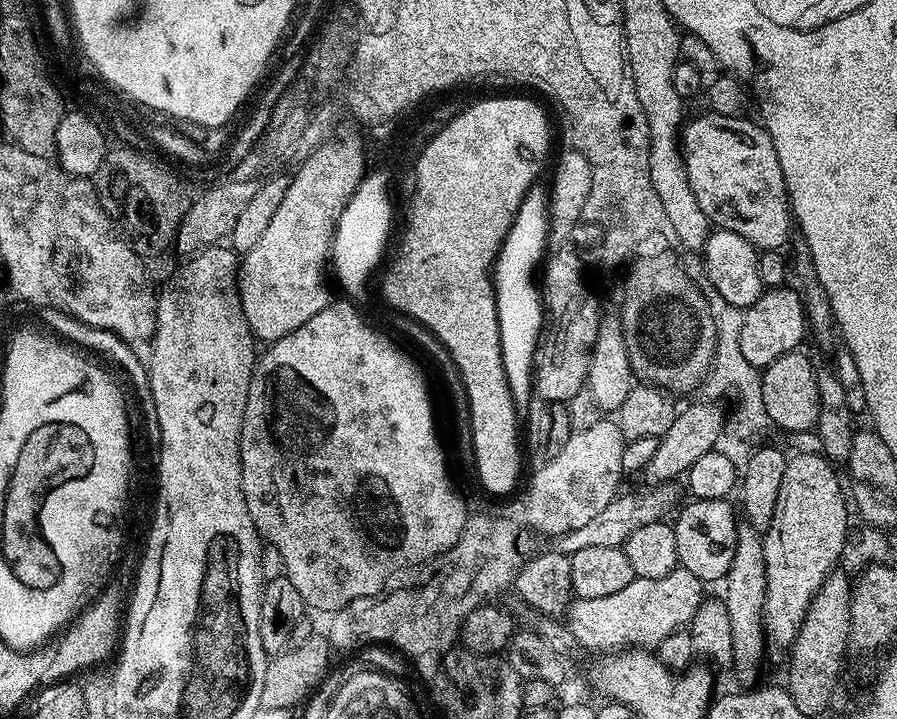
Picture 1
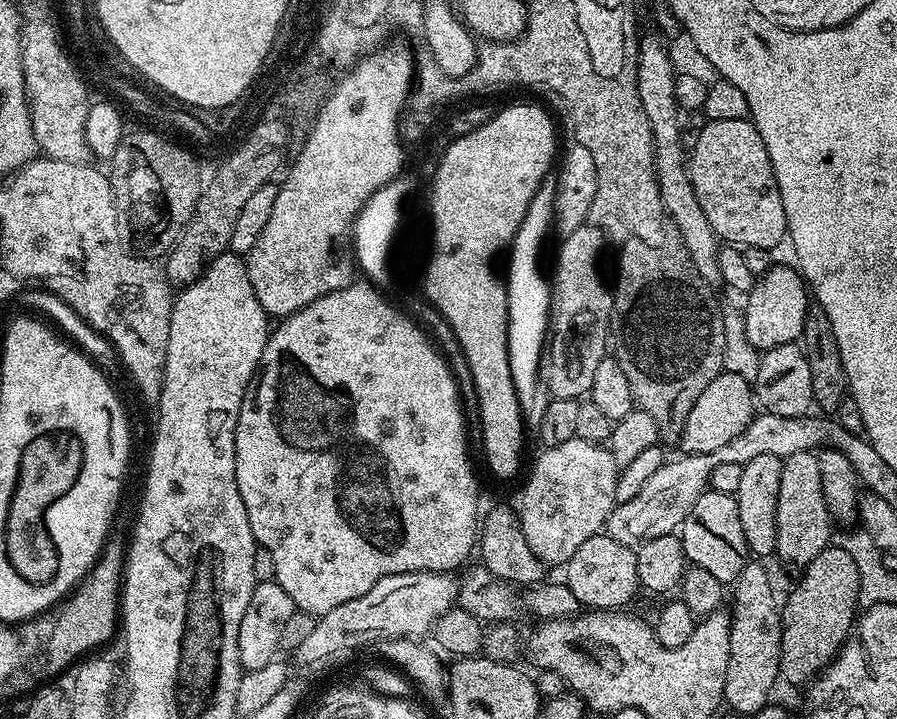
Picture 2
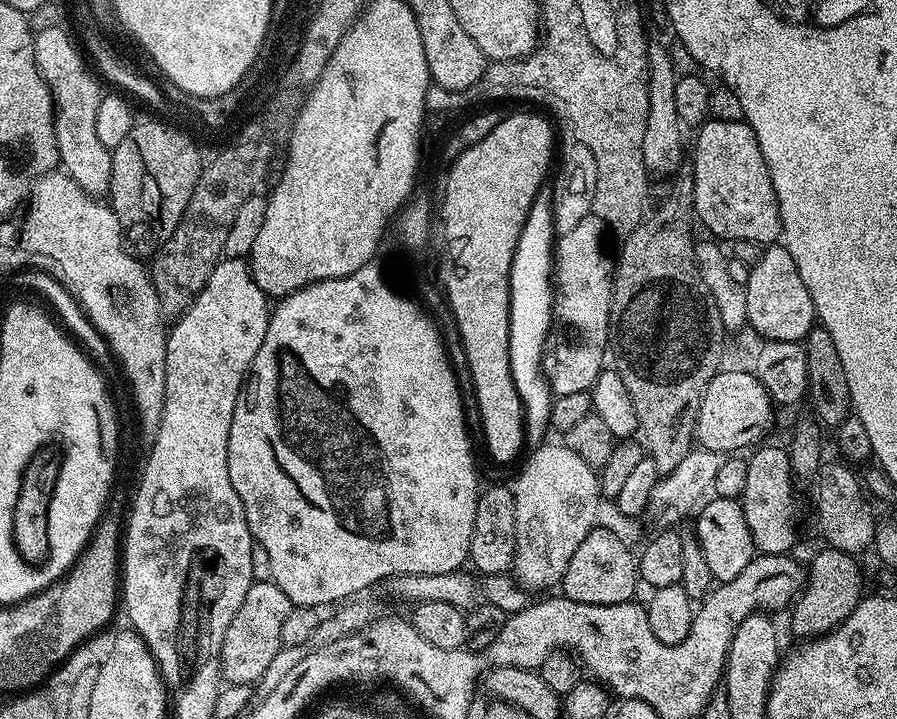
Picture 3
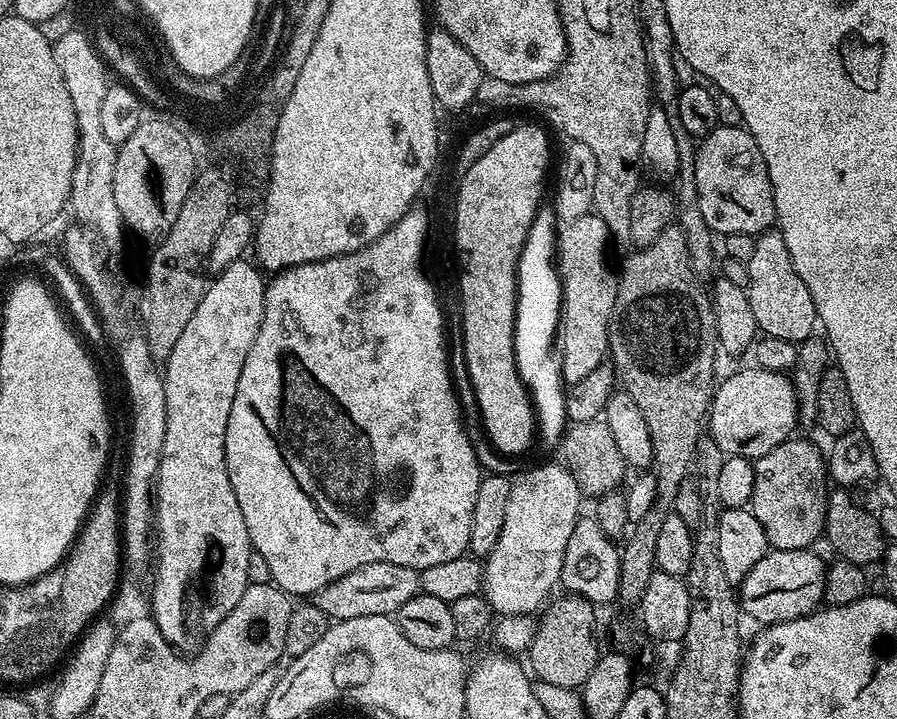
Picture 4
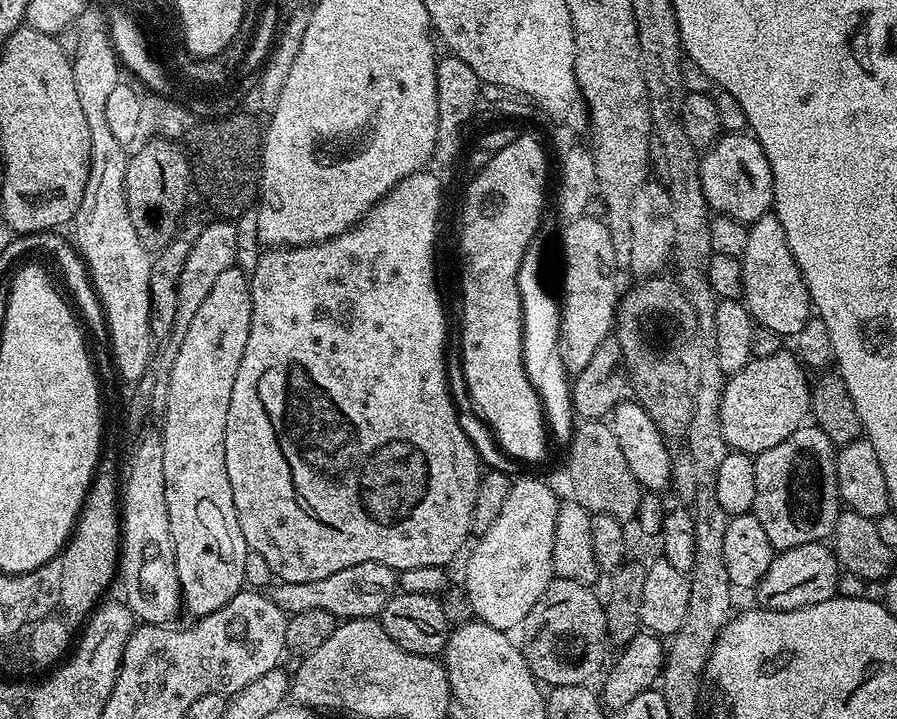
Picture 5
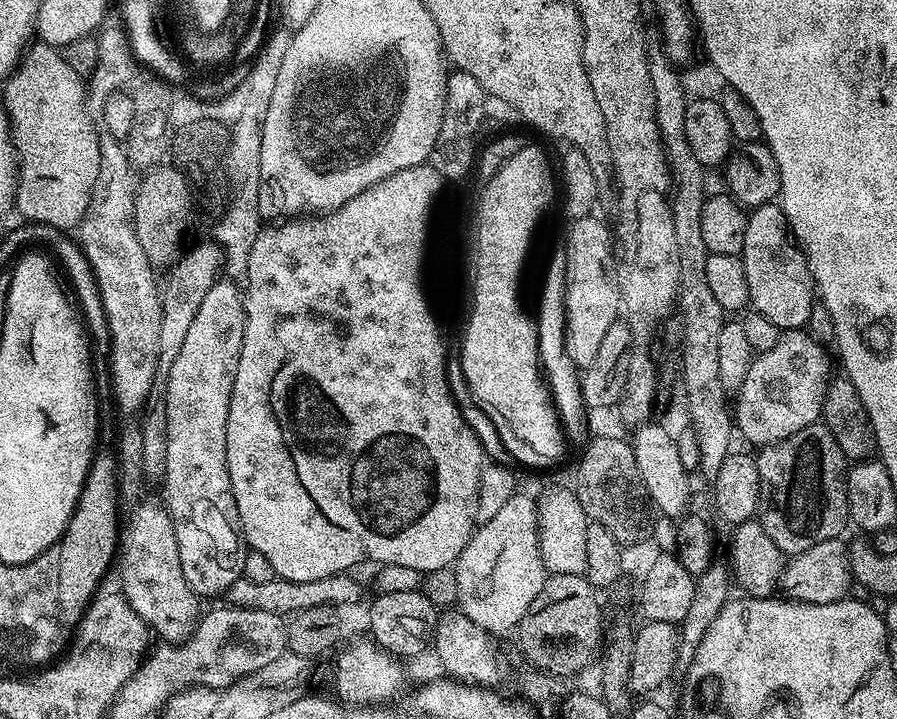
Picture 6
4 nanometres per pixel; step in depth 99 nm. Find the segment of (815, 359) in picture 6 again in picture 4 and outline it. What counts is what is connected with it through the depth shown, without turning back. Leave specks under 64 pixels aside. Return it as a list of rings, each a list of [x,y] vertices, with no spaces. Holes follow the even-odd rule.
[[[759,366],[744,368],[733,376],[728,376],[724,381],[715,385],[710,396],[710,411],[706,417],[706,428],[710,438],[723,450],[725,456],[741,456],[755,462],[762,454],[770,454],[774,446],[793,435],[798,428],[800,407],[796,401],[796,388],[785,373],[771,372]]]

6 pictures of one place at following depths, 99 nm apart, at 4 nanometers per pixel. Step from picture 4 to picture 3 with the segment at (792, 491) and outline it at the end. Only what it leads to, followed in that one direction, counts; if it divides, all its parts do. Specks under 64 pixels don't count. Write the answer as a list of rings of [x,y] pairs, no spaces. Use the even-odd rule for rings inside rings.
[[[757,447],[747,457],[746,490],[742,497],[746,526],[750,526],[757,553],[783,556],[791,553],[796,544],[796,496],[792,493],[794,469],[783,447],[764,447]]]

